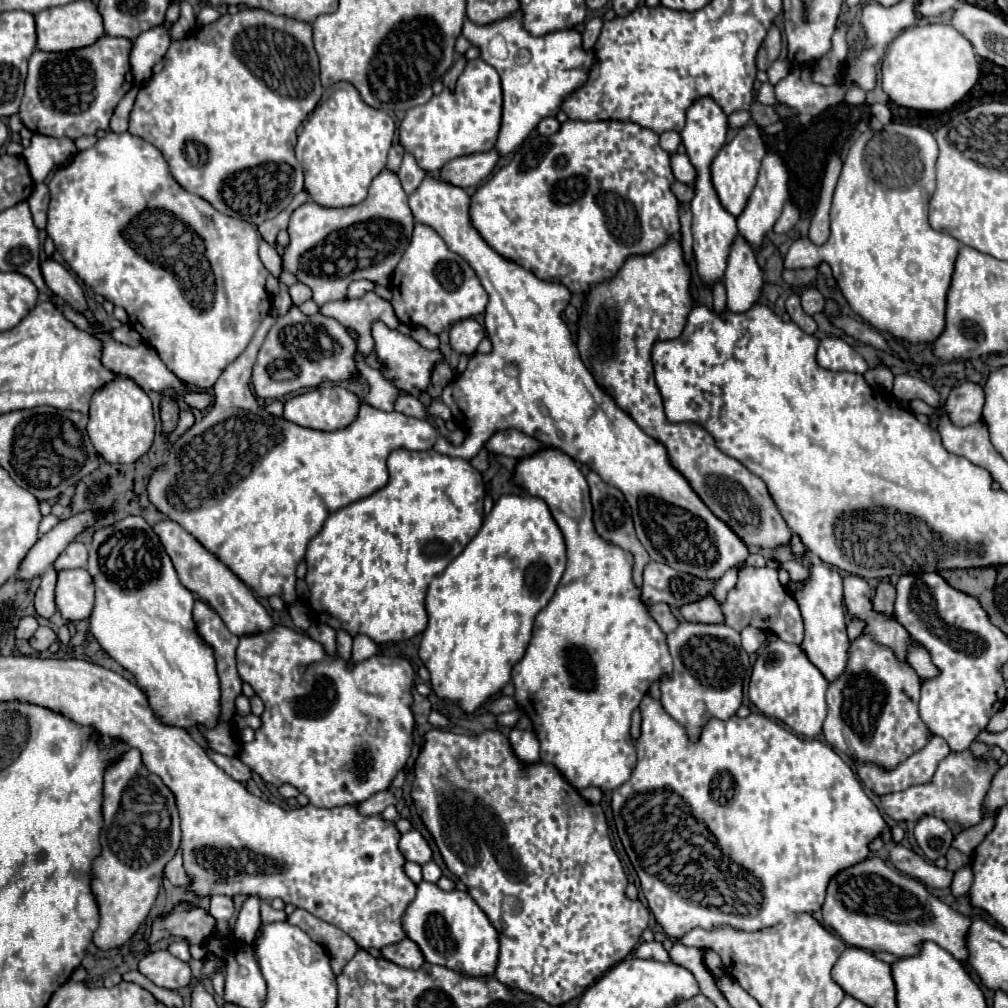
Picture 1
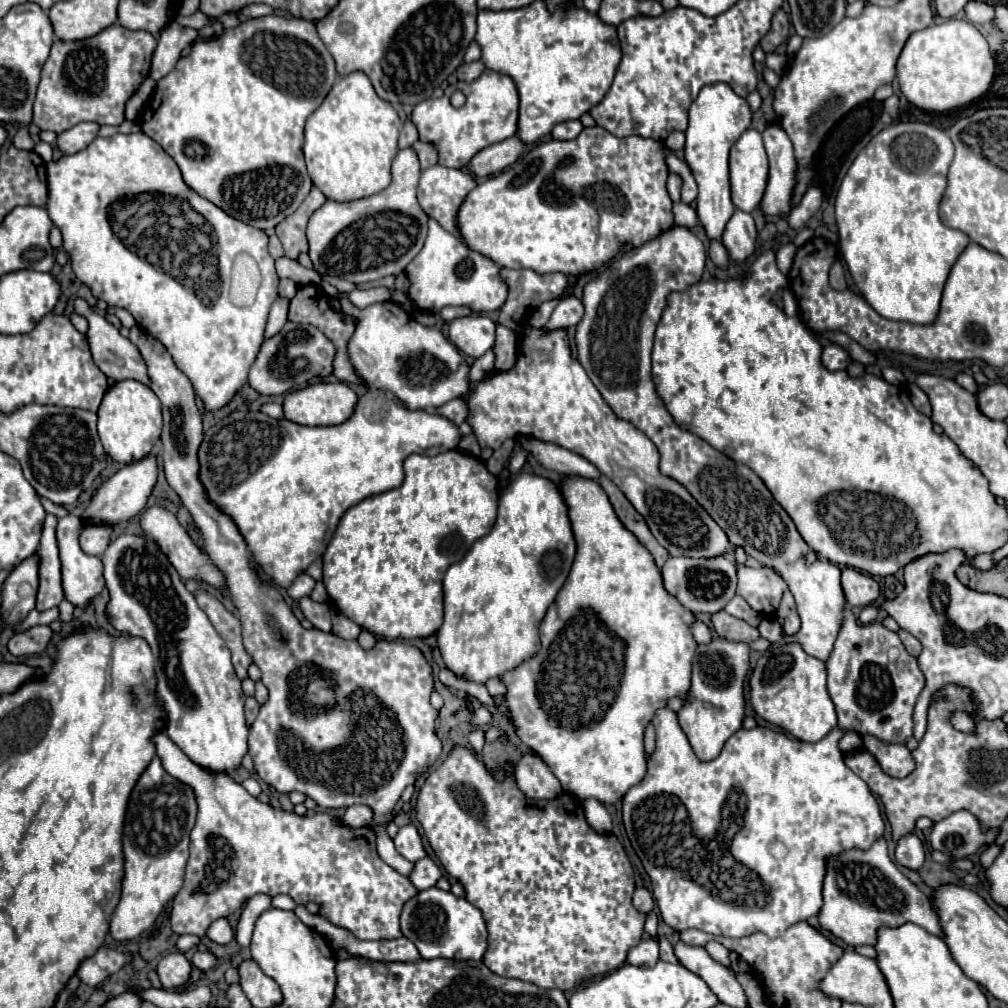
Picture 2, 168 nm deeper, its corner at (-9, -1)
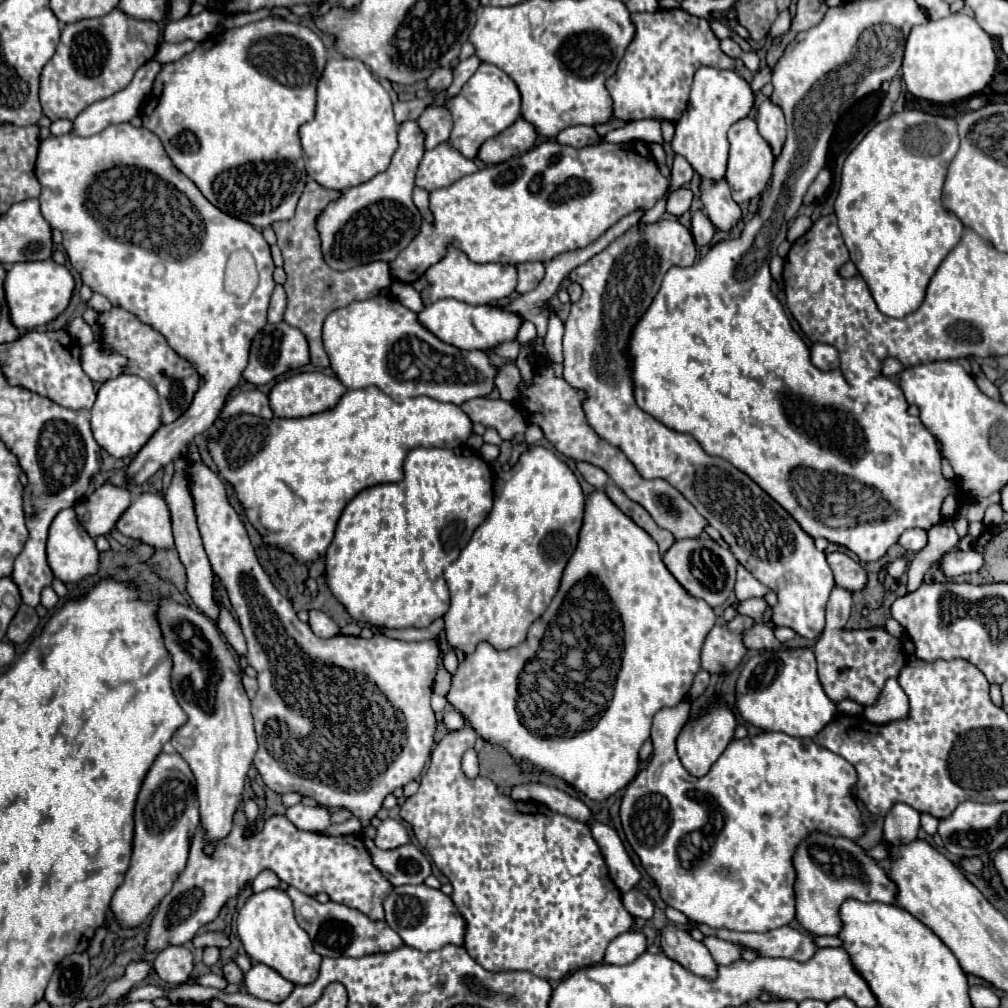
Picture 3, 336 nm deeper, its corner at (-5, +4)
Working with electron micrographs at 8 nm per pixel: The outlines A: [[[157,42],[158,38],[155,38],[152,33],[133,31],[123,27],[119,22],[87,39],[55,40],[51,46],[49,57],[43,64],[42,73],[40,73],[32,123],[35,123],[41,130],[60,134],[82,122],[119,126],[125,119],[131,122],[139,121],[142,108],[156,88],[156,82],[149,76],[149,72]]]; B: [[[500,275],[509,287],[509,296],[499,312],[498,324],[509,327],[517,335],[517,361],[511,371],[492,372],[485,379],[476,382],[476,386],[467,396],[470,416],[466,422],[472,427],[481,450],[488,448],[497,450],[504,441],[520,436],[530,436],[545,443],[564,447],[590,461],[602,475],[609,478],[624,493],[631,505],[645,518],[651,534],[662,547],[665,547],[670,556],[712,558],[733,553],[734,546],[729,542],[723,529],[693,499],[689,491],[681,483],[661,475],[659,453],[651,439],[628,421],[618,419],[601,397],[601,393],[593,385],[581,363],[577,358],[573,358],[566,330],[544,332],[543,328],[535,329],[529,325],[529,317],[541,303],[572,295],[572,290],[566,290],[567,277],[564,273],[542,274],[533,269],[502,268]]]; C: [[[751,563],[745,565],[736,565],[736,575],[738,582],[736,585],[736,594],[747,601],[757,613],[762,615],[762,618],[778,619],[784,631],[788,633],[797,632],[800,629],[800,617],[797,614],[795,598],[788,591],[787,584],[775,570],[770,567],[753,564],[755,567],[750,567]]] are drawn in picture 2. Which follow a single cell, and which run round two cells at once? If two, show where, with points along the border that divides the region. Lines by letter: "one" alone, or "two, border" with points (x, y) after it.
A: two, border (148, 75), (124, 104), (123, 115), (125, 118)
B: one
C: two, border (787, 590), (782, 593), (776, 609), (776, 618)

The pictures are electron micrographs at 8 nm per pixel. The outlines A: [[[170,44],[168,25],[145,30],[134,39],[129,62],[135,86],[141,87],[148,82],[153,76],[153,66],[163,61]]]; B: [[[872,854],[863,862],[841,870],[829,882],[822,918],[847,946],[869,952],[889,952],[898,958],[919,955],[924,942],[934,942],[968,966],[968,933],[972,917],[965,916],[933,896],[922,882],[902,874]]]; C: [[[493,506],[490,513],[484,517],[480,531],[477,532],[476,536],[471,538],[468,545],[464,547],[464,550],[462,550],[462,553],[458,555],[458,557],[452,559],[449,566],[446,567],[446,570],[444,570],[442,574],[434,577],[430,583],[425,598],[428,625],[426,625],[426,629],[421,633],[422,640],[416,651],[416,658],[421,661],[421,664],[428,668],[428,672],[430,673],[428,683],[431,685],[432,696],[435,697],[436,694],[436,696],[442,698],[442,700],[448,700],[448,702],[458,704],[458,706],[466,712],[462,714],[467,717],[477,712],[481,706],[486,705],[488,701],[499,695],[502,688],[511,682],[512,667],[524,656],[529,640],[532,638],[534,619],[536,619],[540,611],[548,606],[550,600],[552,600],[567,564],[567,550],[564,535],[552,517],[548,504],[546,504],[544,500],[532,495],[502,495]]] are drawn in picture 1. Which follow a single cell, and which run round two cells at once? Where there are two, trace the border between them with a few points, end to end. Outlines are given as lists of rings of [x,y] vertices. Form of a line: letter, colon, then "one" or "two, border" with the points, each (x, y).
A: one
B: one
C: one

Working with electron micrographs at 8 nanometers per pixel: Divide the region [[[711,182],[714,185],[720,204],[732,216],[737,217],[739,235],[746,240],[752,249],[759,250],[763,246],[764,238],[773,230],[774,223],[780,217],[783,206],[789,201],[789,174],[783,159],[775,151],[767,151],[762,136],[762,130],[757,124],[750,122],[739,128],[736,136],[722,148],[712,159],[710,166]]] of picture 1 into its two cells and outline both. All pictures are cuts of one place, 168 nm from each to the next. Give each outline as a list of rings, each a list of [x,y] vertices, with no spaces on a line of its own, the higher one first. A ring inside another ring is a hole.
[[[750,122],[747,126],[739,128],[736,136],[728,144],[723,144],[712,159],[710,166],[712,185],[714,185],[720,204],[732,216],[740,216],[746,203],[748,203],[756,186],[761,162],[764,160],[766,153],[767,148],[765,147],[761,128],[757,124]]]
[[[767,151],[761,162],[754,191],[746,203],[742,214],[737,217],[737,228],[739,235],[746,240],[752,249],[759,250],[763,246],[764,238],[773,230],[774,223],[780,217],[783,206],[789,201],[789,174],[783,159],[775,154],[775,151]]]

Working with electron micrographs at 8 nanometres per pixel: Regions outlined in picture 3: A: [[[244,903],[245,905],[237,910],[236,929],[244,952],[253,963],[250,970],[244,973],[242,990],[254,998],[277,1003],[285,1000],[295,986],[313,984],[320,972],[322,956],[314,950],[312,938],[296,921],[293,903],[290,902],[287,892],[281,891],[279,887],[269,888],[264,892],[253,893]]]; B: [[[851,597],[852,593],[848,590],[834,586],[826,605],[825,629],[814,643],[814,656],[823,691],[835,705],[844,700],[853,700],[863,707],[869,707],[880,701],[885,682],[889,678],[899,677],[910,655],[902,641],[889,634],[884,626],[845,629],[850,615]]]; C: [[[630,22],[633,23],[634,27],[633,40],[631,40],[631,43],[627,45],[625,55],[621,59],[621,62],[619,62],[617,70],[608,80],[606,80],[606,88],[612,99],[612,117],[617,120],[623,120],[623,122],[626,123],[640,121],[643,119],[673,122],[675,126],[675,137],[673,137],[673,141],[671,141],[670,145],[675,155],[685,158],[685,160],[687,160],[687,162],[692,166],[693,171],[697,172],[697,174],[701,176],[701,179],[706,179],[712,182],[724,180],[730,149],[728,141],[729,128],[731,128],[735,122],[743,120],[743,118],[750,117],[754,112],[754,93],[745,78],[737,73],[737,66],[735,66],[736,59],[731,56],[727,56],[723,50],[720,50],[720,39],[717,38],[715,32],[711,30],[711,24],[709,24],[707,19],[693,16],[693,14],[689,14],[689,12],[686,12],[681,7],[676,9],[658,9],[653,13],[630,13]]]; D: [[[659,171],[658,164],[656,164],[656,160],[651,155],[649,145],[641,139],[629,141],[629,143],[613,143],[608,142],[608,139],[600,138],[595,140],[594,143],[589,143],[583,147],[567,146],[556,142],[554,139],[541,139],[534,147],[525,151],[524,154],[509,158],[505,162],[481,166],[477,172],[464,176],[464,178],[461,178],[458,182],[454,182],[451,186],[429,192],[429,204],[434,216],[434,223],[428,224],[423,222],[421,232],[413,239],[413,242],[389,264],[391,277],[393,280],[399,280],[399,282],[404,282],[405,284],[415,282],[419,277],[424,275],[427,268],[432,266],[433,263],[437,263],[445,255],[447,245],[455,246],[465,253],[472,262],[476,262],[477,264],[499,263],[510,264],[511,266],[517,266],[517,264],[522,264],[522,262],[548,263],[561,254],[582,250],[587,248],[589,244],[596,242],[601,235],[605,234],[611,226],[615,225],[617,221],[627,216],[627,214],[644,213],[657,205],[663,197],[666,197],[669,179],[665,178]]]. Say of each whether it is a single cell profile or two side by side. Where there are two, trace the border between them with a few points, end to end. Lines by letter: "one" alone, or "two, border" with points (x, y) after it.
A: two, border (253, 962), (265, 963), (294, 986)
B: one
C: two, border (736, 73), (731, 69), (703, 65), (693, 75), (687, 105), (674, 123)
D: one

